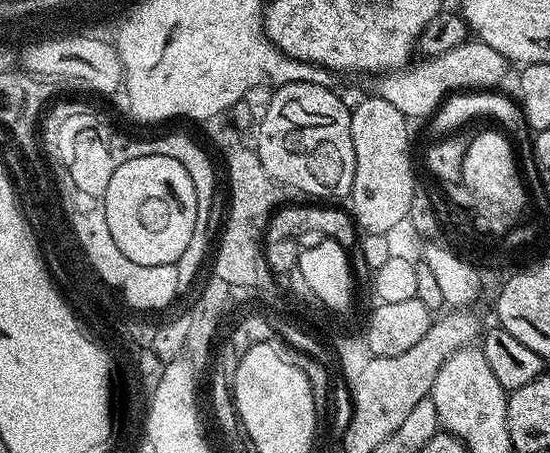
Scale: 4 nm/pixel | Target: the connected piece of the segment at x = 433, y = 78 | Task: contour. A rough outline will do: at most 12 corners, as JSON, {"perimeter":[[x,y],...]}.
{"perimeter":[[467,38],[375,75],[372,92],[411,121],[455,92],[497,89],[508,61]]}

